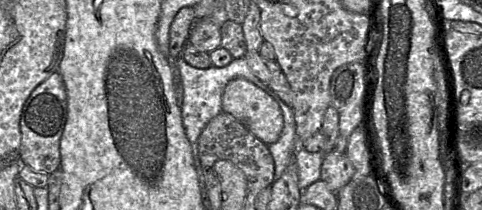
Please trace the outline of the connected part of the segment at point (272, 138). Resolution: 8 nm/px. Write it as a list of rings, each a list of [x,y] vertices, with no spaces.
[[[235,78],[226,85],[222,109],[242,122],[252,134],[267,145],[278,141],[282,134],[284,118],[278,103],[268,93],[246,79]]]

